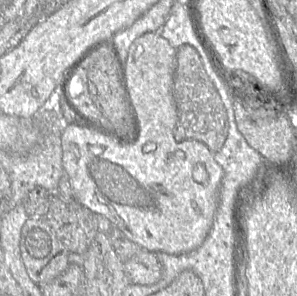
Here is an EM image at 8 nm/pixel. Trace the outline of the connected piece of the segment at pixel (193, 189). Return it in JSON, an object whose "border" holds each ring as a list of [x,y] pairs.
{"border":[[[154,32],[138,37],[129,49],[126,77],[139,126],[138,138],[134,143],[122,144],[79,124],[64,124],[61,145],[63,168],[80,205],[105,216],[142,249],[179,255],[197,249],[206,239],[213,224],[224,172],[205,144],[188,139],[178,143],[173,136],[174,128],[179,123],[173,96],[176,51],[165,38]]]}

